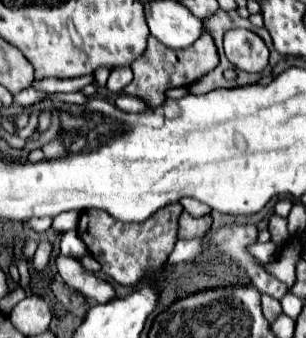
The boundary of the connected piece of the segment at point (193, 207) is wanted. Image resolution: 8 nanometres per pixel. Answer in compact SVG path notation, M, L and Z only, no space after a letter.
M190 197L180 199L180 205L182 205L190 215L194 215L194 217L202 217L202 215L210 214L210 207L208 207L208 205L198 203L196 199Z

